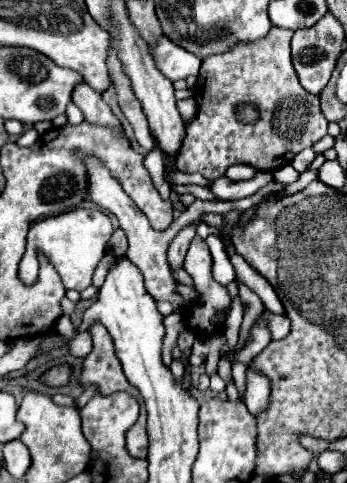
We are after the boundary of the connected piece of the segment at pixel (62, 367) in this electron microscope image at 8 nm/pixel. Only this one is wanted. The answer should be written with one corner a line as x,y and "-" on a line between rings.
58,364
58,366
52,366
44,376
42,376
42,382
50,388
62,388
68,384
72,376
72,368
68,364

